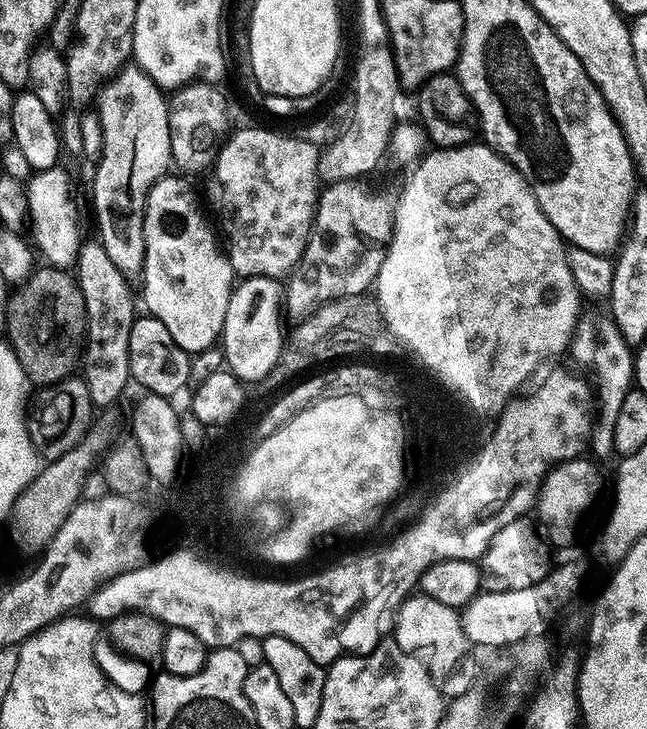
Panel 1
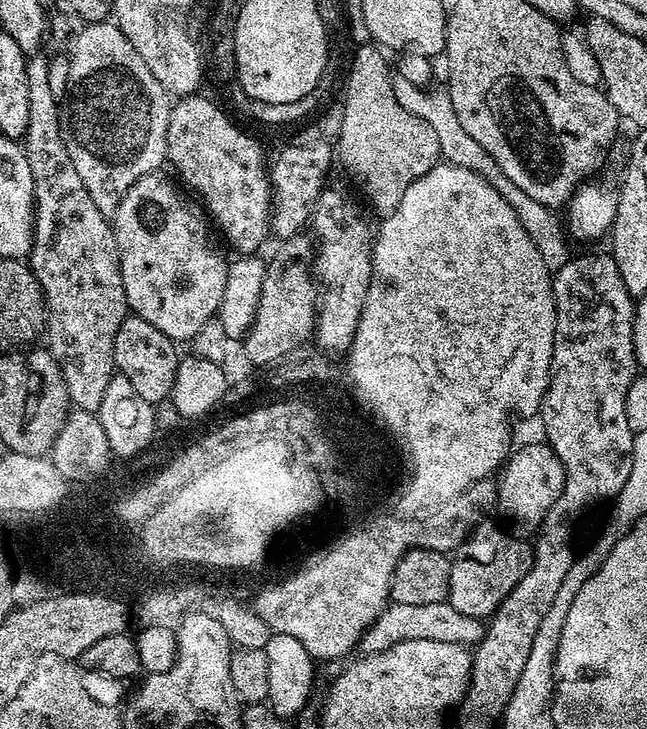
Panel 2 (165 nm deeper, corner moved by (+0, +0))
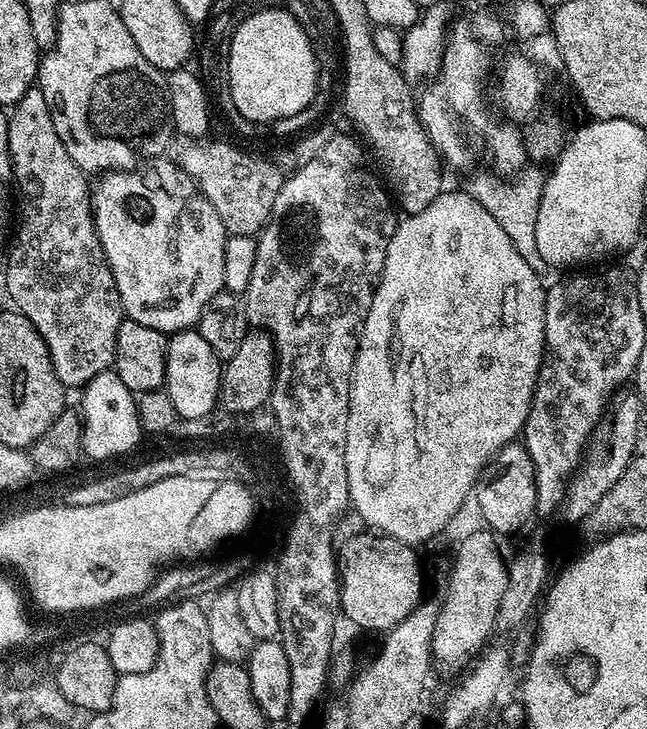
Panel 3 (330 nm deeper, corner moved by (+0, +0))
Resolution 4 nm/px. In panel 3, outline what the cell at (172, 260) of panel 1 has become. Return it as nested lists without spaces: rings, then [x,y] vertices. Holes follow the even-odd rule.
[[[168,158],[149,159],[137,167],[128,169],[127,172],[105,172],[97,180],[100,181],[97,184],[95,181],[92,188],[92,217],[96,223],[96,233],[102,242],[104,257],[108,260],[110,270],[114,274],[114,282],[124,307],[125,317],[134,322],[142,322],[142,326],[154,326],[154,330],[165,334],[181,332],[184,328],[196,328],[200,315],[207,310],[207,304],[224,287],[226,242],[230,234],[224,228],[222,218],[218,218],[218,210],[214,210],[214,206],[210,206],[210,202],[205,198],[204,193],[197,188],[195,182]]]

